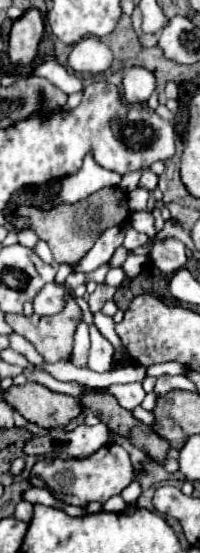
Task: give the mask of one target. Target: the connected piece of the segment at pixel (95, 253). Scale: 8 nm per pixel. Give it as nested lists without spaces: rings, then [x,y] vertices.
[[[124,224],[124,226],[120,226],[120,228],[118,228],[118,226],[108,228],[108,230],[98,238],[98,242],[94,244],[94,248],[92,248],[78,264],[72,266],[72,270],[74,270],[74,272],[84,272],[84,274],[88,274],[88,272],[94,272],[96,268],[108,264],[108,260],[112,258],[114,250],[116,250],[118,246],[122,246],[126,228],[128,228],[128,224]]]

